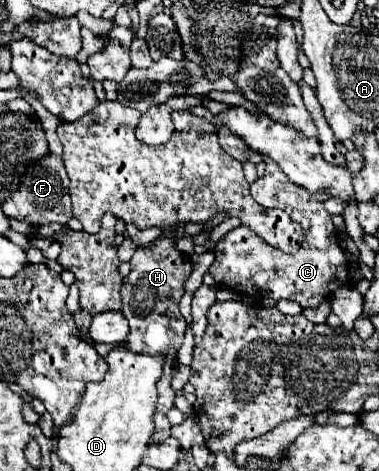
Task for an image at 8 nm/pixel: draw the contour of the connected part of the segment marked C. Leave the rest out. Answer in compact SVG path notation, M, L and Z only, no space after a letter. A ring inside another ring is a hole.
M264 157L264 163L266 163L266 175L264 177L258 177L252 185L250 185L250 195L254 197L254 201L258 203L258 201L262 201L262 203L266 203L266 207L280 207L282 211L286 211L288 215L294 215L294 219L298 219L300 221L300 225L302 225L302 231L304 231L304 241L302 241L302 245L300 245L300 249L296 251L296 253L282 253L282 251L278 251L278 249L274 249L272 245L268 245L262 237L258 237L254 231L250 231L250 229L246 229L244 225L240 225L240 227L236 227L236 229L232 229L232 231L228 231L220 241L218 241L218 245L216 245L216 249L214 249L214 255L216 255L216 259L214 259L214 263L210 265L210 269L208 269L208 273L214 277L214 281L218 283L218 285L222 285L222 287L228 287L228 289L232 289L232 291L238 291L238 293L244 293L244 295L250 295L250 297L272 297L272 299L288 299L288 301L296 301L296 303L300 303L302 307L318 307L324 299L328 299L328 297L332 297L334 295L334 291L336 289L340 289L342 285L346 285L346 281L350 281L348 279L348 261L346 261L346 255L344 255L344 251L338 247L338 235L336 235L336 229L334 229L334 223L332 223L332 217L330 217L330 213L322 207L322 203L324 203L324 199L326 199L326 193L316 193L316 195L308 195L306 193L306 189L302 189L302 187L298 187L298 185L294 185L284 173L282 173L282 169L278 169L278 165L274 165L272 161L266 161L266 157Z

